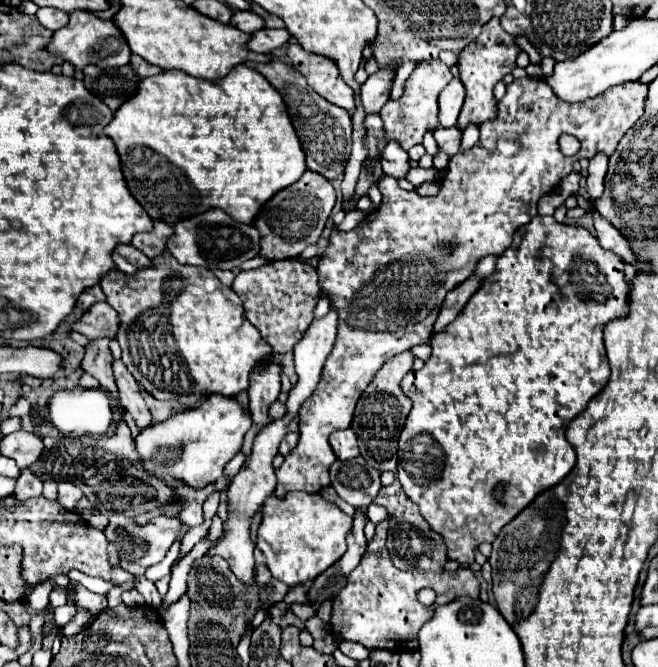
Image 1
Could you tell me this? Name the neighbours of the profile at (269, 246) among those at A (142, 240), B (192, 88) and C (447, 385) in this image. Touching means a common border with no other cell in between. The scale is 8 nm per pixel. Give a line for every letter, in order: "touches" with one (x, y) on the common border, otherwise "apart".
A: apart
B: touches (277, 193)
C: apart

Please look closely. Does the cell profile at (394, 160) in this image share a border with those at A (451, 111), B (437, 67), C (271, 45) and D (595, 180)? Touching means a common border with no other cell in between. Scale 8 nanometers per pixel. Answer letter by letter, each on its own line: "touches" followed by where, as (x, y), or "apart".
A: apart
B: touches (394, 141)
C: apart
D: apart

